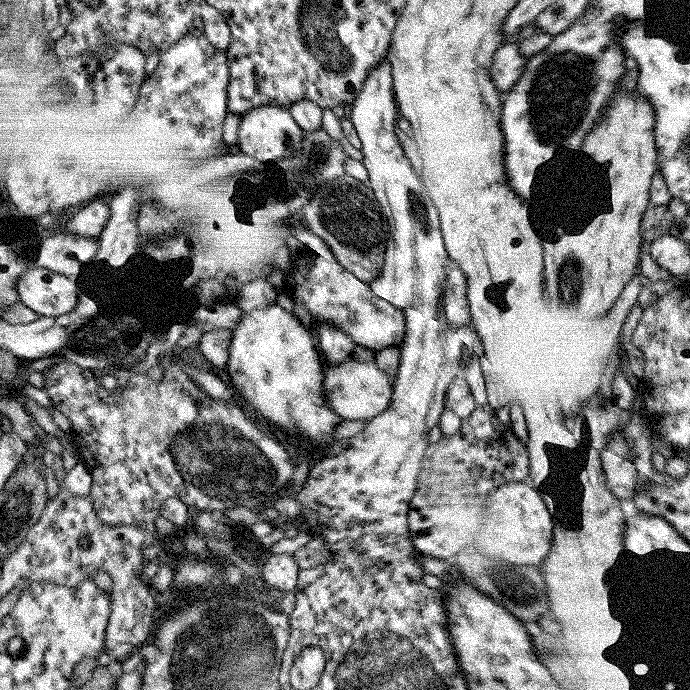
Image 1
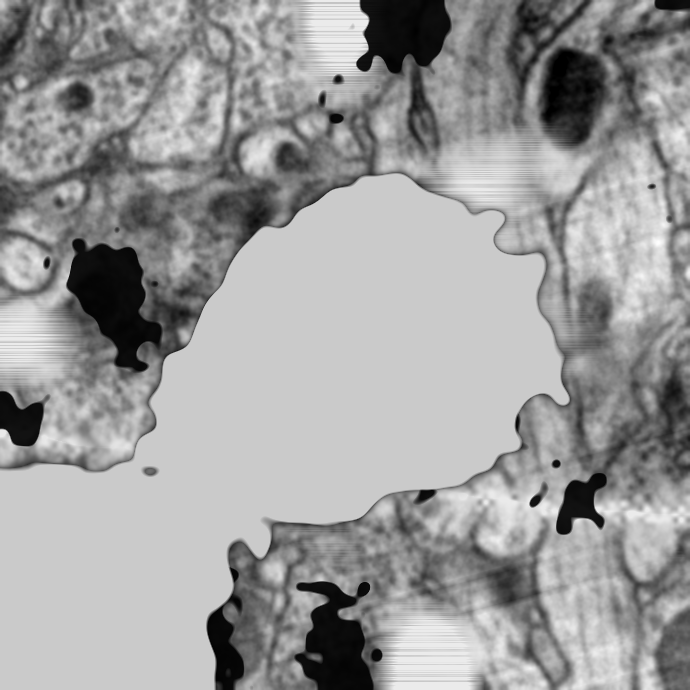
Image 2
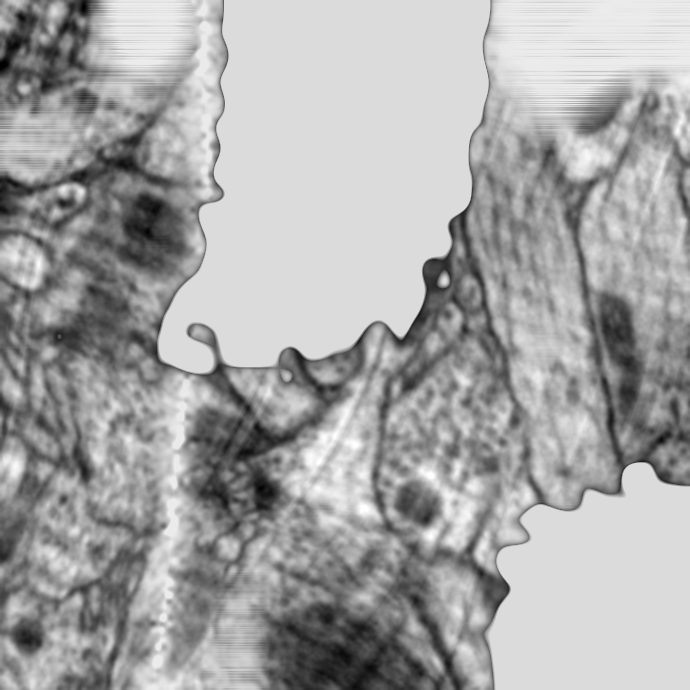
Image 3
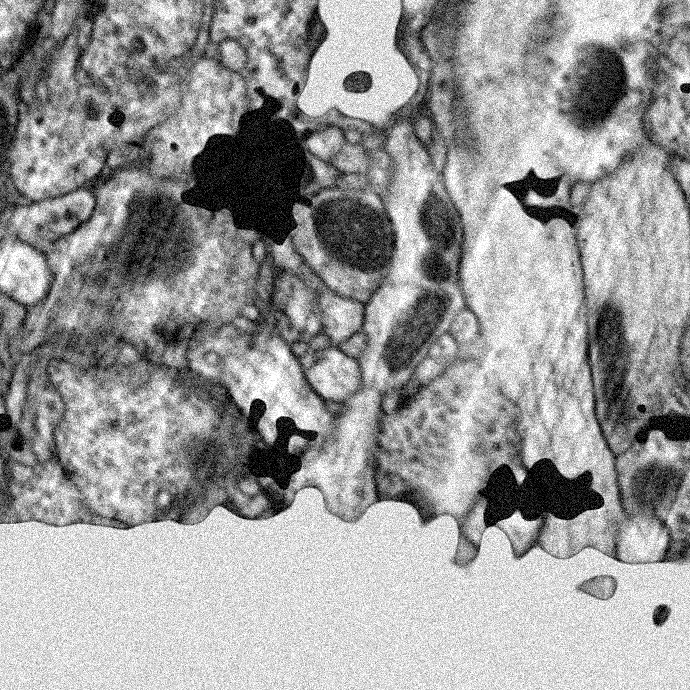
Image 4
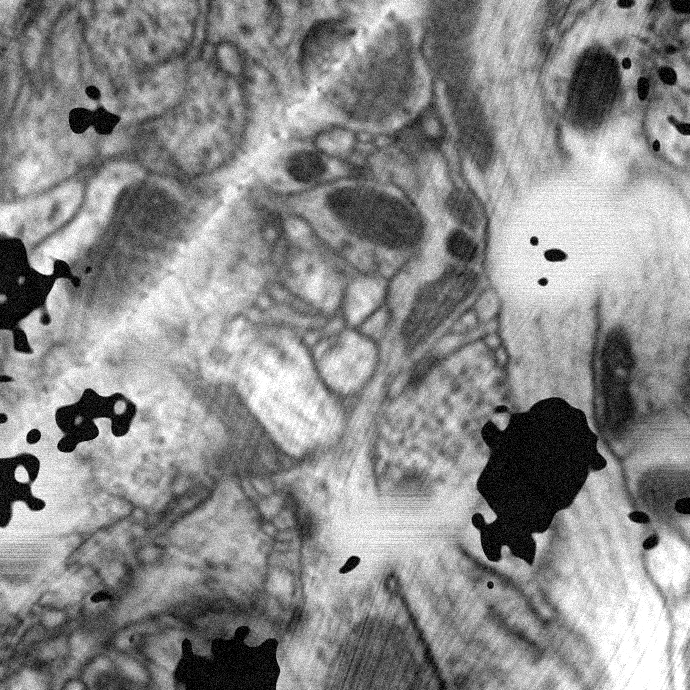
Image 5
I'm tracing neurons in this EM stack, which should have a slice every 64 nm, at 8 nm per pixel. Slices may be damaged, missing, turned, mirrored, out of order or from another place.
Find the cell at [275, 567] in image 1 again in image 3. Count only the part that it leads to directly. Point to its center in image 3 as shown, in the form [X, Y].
[227, 547]

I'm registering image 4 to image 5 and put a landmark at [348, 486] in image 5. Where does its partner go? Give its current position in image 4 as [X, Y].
[343, 490]

